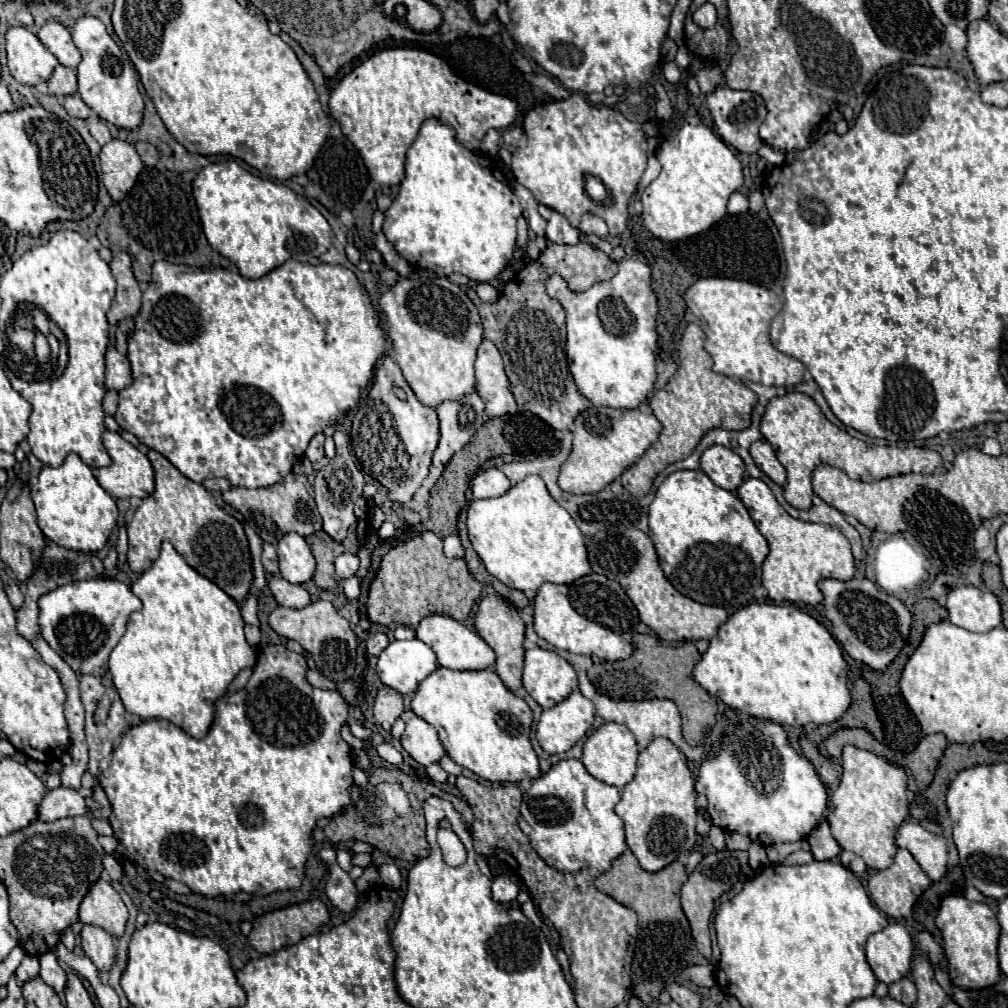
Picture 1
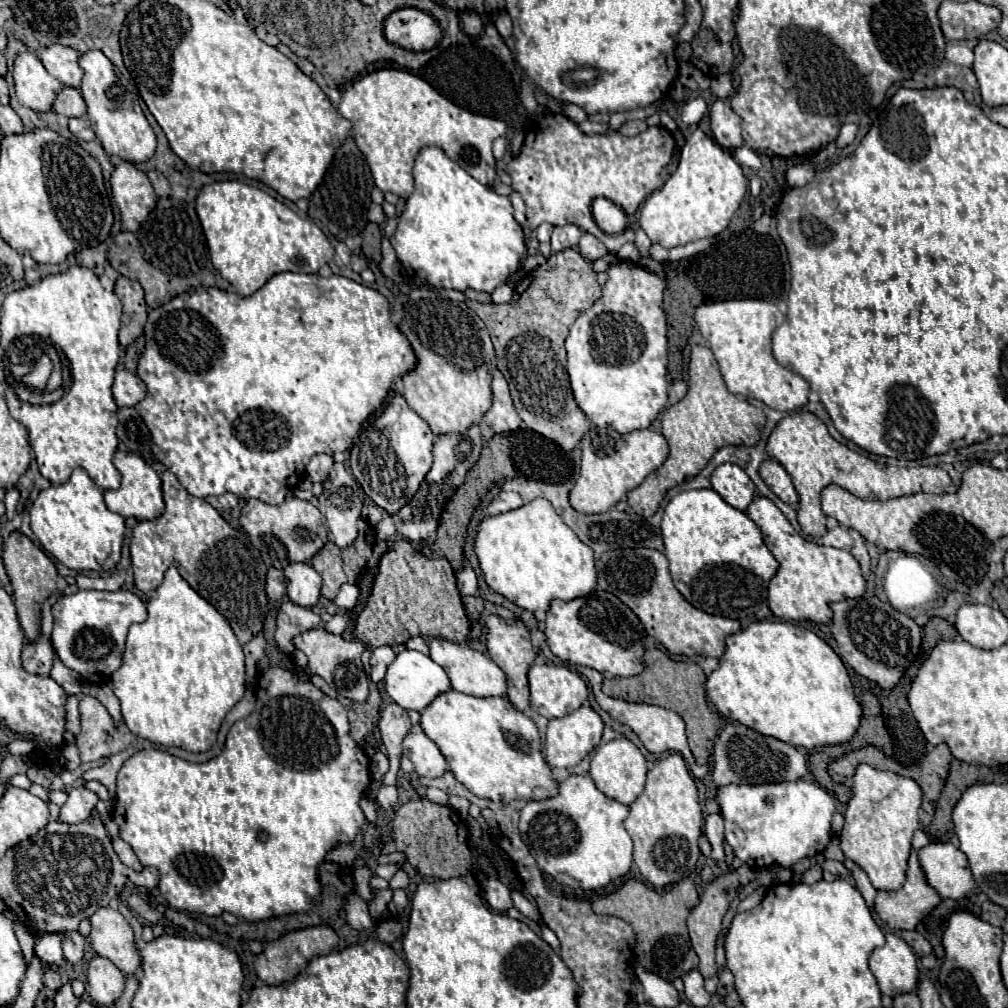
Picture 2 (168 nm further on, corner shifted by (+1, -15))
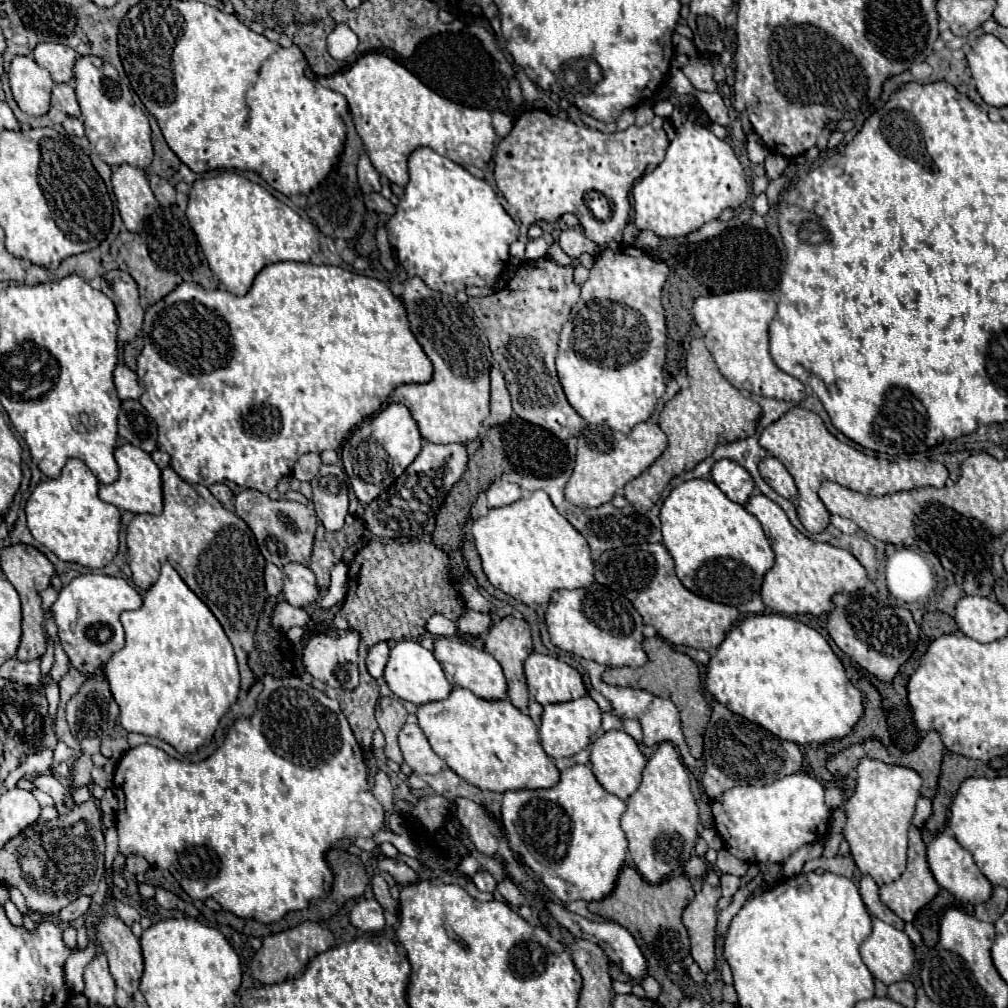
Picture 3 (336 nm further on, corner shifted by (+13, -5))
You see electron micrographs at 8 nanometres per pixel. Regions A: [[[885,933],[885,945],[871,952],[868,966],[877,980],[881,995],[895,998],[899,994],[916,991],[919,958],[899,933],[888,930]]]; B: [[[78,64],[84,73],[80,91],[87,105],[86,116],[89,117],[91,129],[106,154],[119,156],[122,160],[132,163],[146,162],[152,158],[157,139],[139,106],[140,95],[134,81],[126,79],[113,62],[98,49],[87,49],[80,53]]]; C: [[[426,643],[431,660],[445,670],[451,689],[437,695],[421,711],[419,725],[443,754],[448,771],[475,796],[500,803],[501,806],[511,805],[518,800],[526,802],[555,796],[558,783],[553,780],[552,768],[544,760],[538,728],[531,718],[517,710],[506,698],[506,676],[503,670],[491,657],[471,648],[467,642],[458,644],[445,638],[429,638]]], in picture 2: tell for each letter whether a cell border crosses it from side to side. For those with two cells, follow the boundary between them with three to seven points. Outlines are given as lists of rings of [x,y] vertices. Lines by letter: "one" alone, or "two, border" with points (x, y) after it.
A: one
B: one
C: two, border (451, 689), (480, 697), (505, 695)

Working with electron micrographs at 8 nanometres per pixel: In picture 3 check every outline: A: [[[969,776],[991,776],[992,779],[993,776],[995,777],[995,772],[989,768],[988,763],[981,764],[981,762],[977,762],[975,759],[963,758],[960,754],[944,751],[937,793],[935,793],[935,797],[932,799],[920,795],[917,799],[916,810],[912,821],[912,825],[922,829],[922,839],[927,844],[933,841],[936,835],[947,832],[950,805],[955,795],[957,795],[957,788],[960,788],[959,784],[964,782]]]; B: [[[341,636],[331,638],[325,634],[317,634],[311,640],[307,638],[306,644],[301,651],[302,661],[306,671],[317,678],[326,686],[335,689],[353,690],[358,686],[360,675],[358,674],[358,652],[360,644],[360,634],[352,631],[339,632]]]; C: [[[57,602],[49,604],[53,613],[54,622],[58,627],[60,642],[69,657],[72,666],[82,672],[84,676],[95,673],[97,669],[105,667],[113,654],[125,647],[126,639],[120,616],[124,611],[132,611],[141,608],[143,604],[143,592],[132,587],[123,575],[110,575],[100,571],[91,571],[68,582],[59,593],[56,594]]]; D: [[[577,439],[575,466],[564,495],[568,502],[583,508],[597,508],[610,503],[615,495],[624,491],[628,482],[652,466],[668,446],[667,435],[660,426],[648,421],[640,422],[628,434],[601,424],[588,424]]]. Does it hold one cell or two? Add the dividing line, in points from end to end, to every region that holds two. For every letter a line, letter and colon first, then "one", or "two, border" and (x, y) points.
A: two, border (932, 799), (931, 815), (921, 826), (922, 828)
B: one
C: one
D: one

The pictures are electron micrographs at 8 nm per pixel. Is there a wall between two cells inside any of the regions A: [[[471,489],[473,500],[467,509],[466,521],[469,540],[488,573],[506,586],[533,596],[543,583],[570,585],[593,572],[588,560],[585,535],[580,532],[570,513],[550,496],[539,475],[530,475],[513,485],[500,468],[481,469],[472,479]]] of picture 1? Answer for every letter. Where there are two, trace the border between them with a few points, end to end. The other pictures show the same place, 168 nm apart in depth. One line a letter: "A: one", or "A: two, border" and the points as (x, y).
A: two, border (513, 485), (504, 494), (499, 496), (473, 500)

